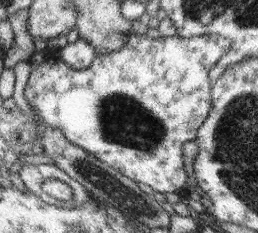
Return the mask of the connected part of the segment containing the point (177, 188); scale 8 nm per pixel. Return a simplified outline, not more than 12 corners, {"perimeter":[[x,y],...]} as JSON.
{"perimeter":[[217,34],[152,39],[73,69],[24,97],[67,141],[182,195],[212,108]]}

